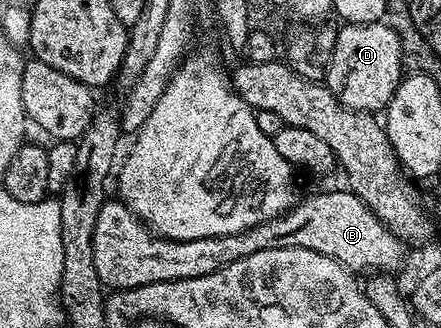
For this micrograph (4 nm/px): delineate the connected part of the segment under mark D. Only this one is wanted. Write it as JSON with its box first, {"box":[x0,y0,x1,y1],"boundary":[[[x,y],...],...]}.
{"box":[327,22,401,112],"boundary":[[[388,22],[345,23],[338,30],[329,62],[327,86],[343,106],[352,111],[384,112],[401,78],[401,42]]]}

